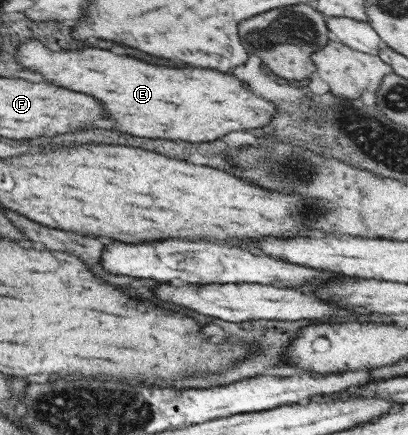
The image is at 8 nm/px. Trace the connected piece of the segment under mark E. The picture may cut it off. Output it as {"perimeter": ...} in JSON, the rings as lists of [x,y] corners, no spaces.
{"perimeter":[[[27,39],[17,50],[17,62],[61,88],[99,98],[115,128],[131,136],[211,142],[236,130],[259,130],[275,114],[271,102],[251,94],[243,86],[244,82],[217,70],[161,68],[101,48],[51,52],[45,44],[37,39]]]}

